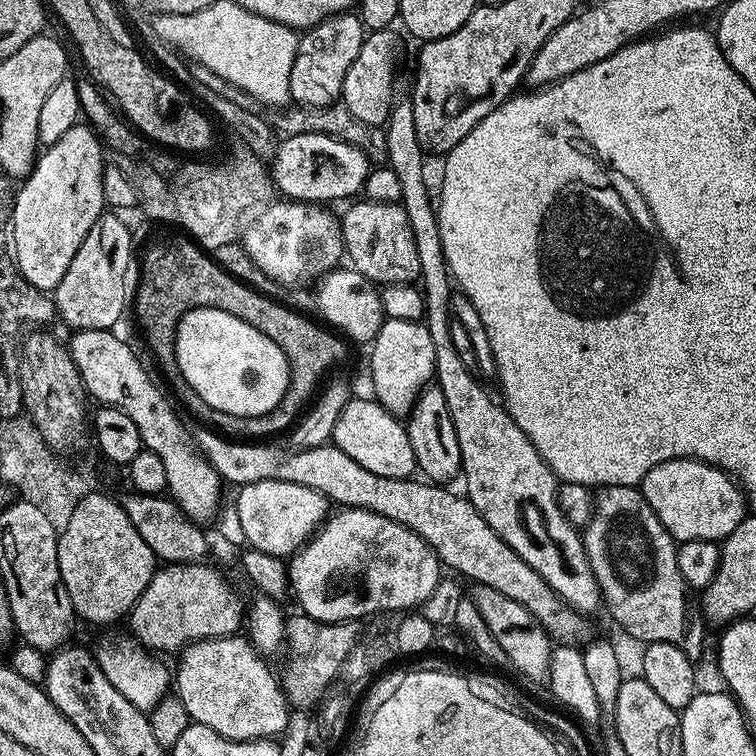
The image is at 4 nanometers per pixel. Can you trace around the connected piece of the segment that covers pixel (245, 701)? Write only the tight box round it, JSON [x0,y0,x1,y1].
[174,634,276,740]

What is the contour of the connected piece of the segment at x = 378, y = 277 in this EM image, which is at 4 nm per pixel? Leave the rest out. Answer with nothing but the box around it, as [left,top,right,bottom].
[342,202,421,285]

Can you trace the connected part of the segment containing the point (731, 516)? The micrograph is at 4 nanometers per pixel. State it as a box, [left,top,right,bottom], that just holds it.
[642,458,746,542]

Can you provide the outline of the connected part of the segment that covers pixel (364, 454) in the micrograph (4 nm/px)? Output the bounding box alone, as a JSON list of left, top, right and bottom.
[330,399,417,480]

